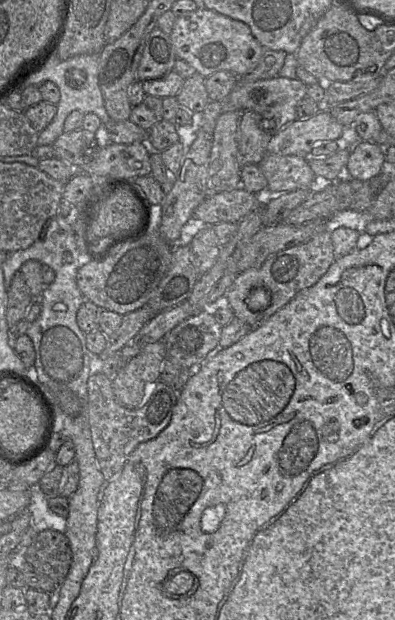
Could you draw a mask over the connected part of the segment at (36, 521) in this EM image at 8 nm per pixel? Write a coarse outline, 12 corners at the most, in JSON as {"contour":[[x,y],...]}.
{"contour":[[36,486],[29,490],[30,526],[36,532],[64,533],[66,518],[48,507],[48,497]]}

